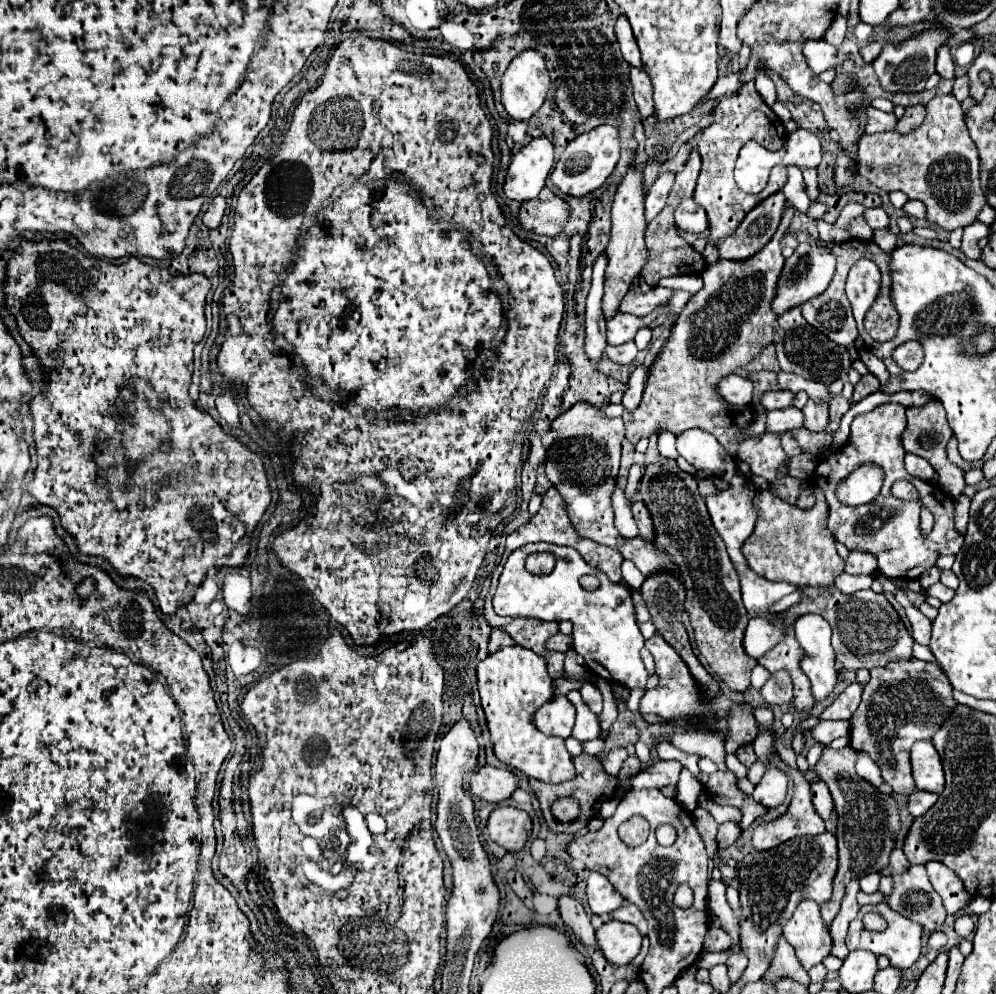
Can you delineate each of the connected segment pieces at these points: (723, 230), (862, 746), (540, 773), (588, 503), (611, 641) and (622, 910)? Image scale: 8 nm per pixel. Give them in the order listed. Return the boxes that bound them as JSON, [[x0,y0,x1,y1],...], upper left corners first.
[[694,80,788,264],[850,660,956,794],[478,646,572,784],[546,402,680,578],[494,542,648,688],[612,904,648,936]]

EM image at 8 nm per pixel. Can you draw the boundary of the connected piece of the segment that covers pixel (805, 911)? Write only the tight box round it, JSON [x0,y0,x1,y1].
[784,900,832,970]

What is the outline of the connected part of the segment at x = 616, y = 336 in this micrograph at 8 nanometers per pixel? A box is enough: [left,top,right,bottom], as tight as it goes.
[608,324,646,346]

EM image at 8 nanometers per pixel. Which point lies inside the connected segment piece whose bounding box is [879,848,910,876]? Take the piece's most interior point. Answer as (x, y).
(898, 863)

